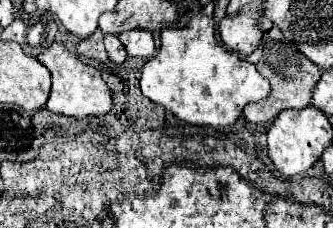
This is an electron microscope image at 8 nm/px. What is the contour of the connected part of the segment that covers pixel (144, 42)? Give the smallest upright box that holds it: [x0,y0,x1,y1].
[119,31,155,57]

